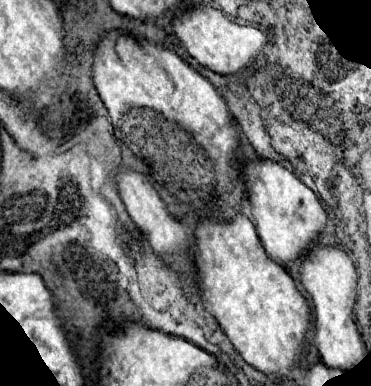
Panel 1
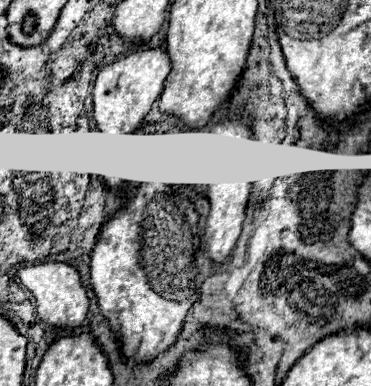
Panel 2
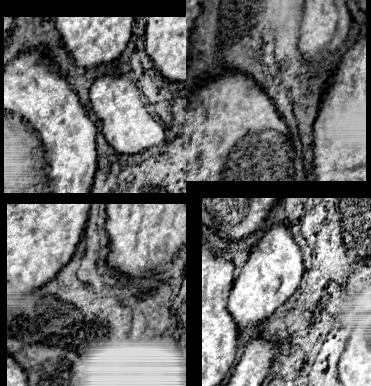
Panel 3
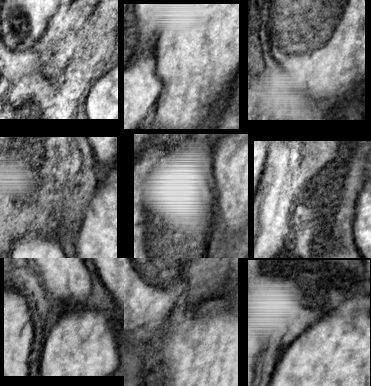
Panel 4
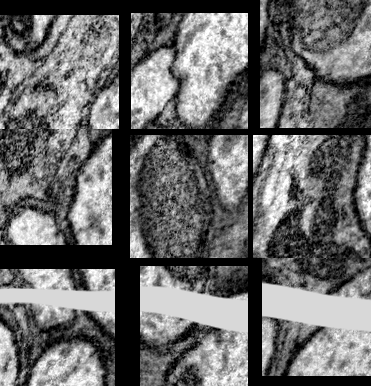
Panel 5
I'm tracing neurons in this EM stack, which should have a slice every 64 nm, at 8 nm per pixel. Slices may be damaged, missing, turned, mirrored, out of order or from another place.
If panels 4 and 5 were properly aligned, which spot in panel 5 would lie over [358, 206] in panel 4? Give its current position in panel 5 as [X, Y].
[361, 176]

